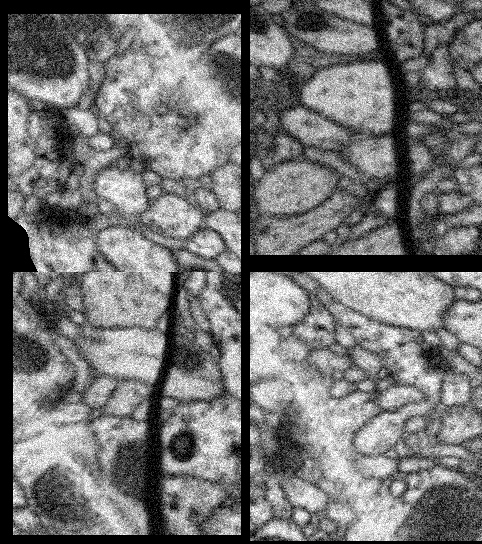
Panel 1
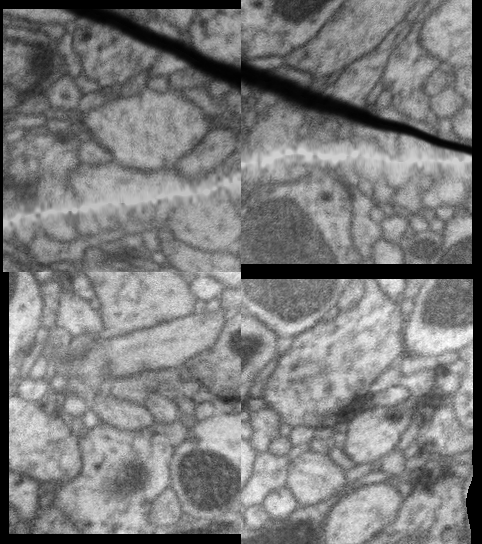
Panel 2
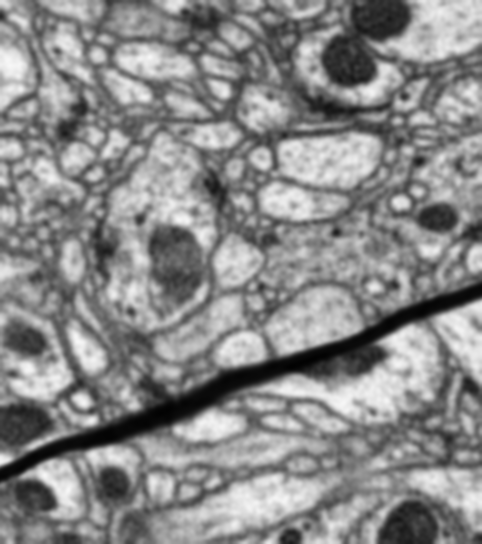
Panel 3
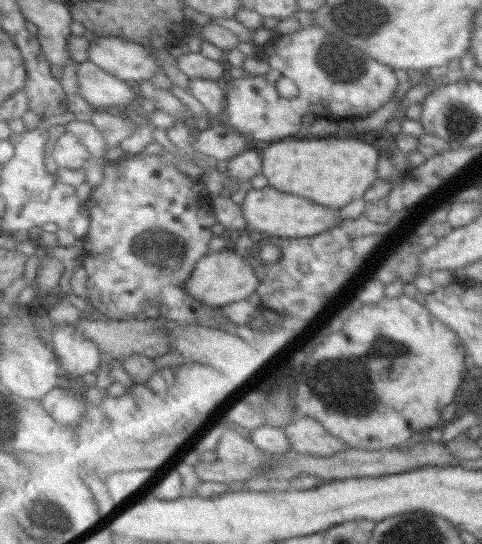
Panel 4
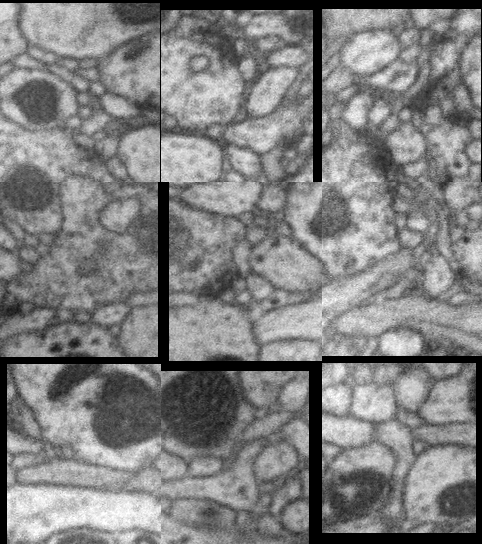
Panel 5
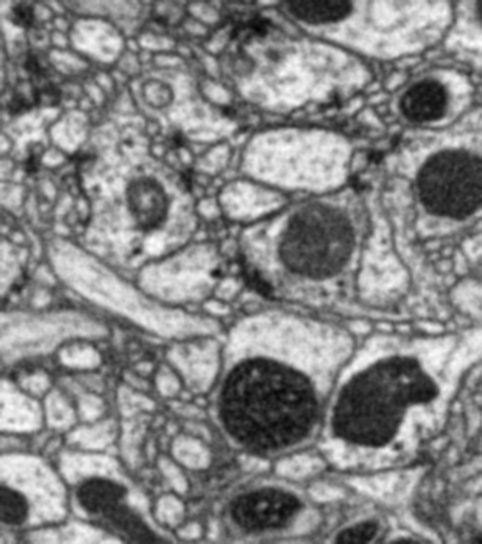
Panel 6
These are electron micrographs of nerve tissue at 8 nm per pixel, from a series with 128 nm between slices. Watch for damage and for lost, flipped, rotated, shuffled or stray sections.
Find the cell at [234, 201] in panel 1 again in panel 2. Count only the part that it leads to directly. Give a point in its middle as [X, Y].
[264, 424]

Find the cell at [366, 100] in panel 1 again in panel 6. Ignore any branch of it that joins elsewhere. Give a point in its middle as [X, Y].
[292, 158]

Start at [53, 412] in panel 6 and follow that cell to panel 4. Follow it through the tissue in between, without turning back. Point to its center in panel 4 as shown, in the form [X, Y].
[64, 409]

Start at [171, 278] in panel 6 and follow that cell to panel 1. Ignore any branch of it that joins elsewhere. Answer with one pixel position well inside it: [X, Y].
[292, 188]

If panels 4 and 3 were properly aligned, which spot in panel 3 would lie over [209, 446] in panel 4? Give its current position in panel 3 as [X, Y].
[203, 442]

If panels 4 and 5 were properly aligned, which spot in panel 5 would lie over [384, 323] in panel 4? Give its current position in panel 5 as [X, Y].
[85, 342]

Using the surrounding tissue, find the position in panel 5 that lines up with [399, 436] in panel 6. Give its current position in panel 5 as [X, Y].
[88, 437]

